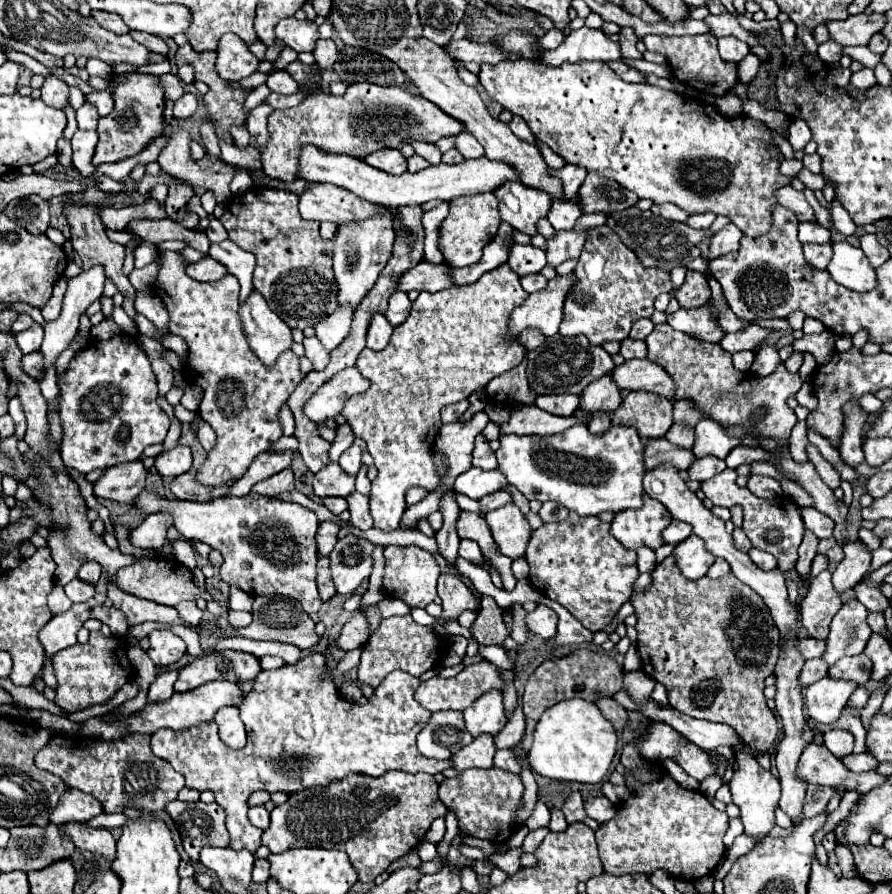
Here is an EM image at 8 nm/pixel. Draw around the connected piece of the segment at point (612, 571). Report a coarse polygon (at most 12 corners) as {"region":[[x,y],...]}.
{"region":[[569,514],[527,546],[529,580],[587,630],[631,598],[635,550]]}

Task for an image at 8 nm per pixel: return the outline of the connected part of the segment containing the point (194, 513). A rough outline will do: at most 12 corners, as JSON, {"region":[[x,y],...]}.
{"region":[[143,490],[145,514],[223,554],[219,576],[317,614],[315,512],[249,492]]}

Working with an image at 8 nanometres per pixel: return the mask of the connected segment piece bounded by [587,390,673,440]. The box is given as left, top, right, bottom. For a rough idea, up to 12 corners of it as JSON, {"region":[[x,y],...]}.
{"region":[[635,390],[617,410],[593,412],[587,428],[637,428],[641,438],[663,438],[673,404]]}

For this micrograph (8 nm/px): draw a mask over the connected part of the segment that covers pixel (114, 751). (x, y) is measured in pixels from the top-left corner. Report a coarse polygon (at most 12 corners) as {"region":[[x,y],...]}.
{"region":[[55,734],[35,766],[105,814],[157,812],[185,778],[149,734]]}

